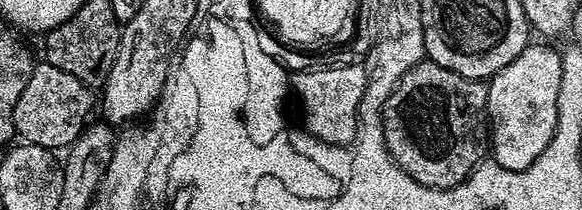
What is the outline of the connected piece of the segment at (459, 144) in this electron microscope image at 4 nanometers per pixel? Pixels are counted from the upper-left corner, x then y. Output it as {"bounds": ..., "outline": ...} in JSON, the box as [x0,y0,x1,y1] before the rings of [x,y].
{"bounds":[381,61,491,190],"outline":[[[431,61],[421,62],[399,80],[381,113],[385,146],[397,161],[397,166],[419,184],[436,190],[451,190],[486,157],[491,146],[487,129],[488,85],[476,78],[464,78]]]}

